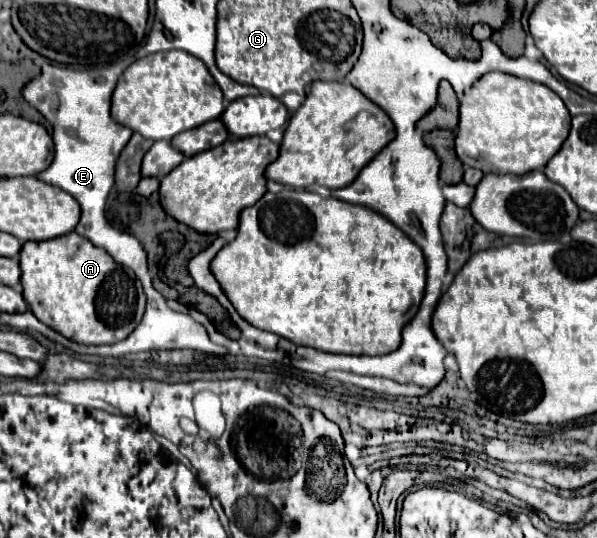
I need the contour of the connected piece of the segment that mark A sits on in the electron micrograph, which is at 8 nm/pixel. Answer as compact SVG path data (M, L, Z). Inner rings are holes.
M76 231L48 239L48 241L28 241L20 249L20 283L22 295L28 301L30 311L48 327L62 333L66 339L80 345L90 345L86 341L122 341L134 331L144 315L144 291L142 283L128 271L118 265L104 249L92 247L88 239L80 237Z

